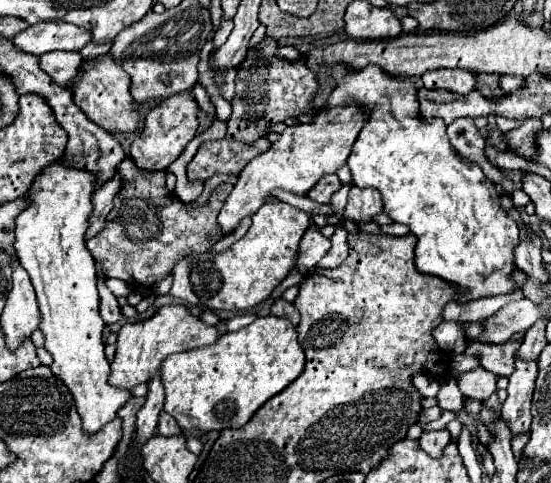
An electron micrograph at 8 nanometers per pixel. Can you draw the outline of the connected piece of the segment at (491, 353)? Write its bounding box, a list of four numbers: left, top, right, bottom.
[465,341,519,377]

